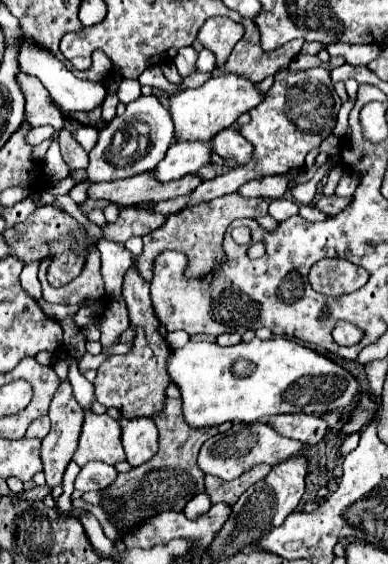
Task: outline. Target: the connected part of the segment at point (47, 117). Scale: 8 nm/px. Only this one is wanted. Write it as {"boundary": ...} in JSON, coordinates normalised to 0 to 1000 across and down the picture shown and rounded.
{"boundary":[[[49,126],[44,151],[49,151],[54,165],[64,168],[70,215],[85,225],[137,222],[142,232],[152,232],[162,225],[162,207],[157,207],[152,190],[137,186],[142,179],[121,165],[121,158],[111,158],[111,147],[95,137],[70,137],[70,129]]]}

